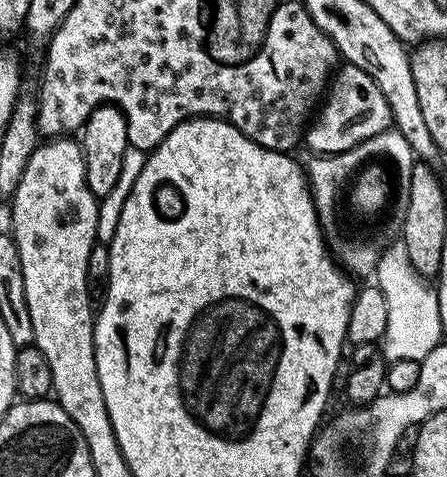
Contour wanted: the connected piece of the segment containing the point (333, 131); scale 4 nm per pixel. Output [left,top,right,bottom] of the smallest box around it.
[306,64,393,155]

